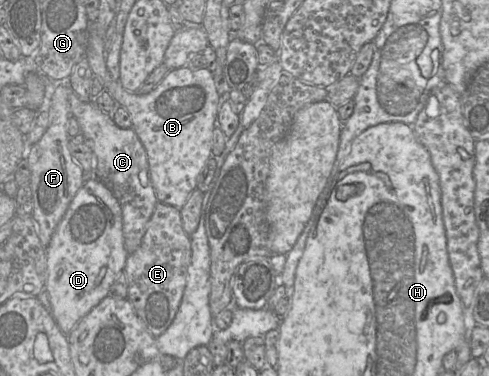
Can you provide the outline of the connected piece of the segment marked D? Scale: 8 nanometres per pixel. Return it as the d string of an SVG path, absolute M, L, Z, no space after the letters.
M99 179L86 181L72 199L46 248L50 312L65 335L110 295L118 275L124 273L128 255L118 200Z

